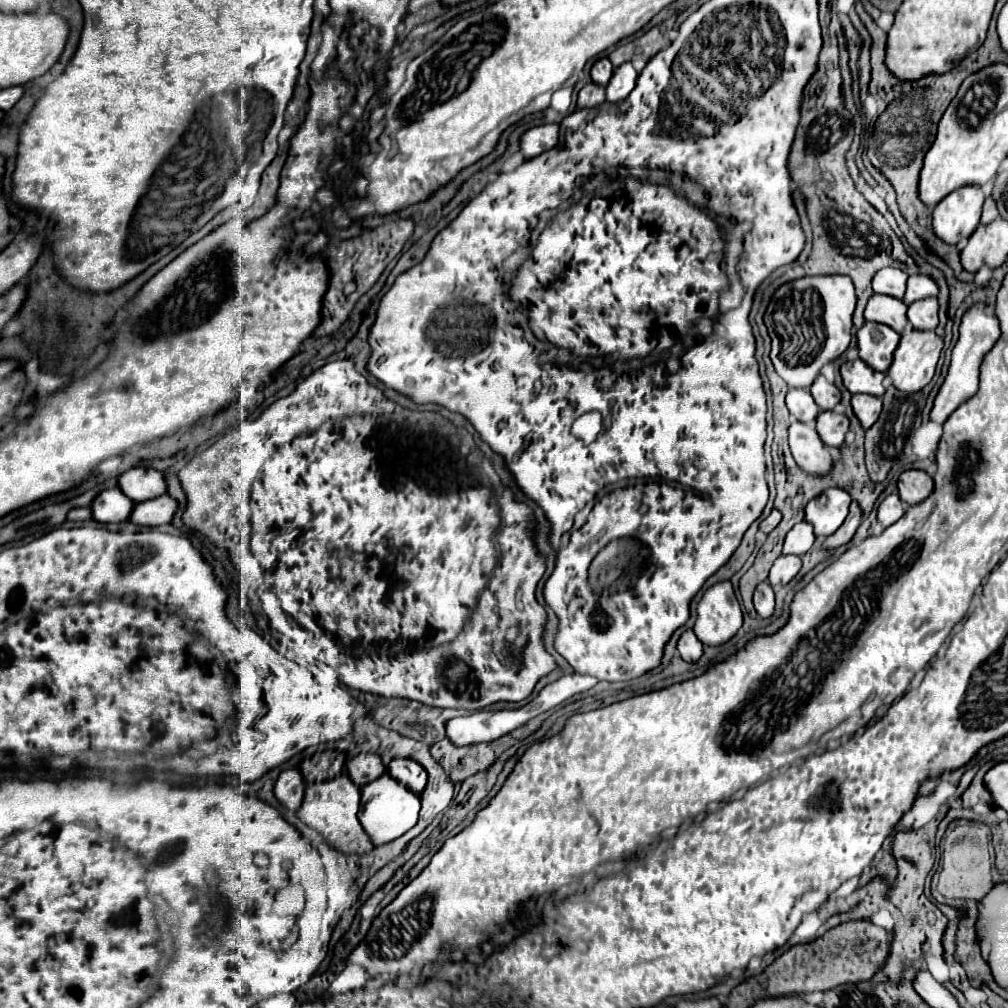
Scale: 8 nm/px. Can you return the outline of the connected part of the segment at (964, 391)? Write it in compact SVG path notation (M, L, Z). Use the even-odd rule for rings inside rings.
M973 304L967 314L963 316L963 322L959 326L959 340L953 348L951 354L951 366L949 372L945 376L945 382L935 398L935 406L931 410L931 420L943 424L949 414L963 404L967 398L971 398L977 392L977 382L979 382L979 366L983 362L983 354L987 354L991 350L991 346L995 344L995 340L999 340L999 322L995 316L987 314L987 306L985 304Z

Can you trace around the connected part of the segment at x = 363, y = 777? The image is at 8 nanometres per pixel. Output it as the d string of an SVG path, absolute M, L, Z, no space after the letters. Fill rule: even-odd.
M367 752L367 754L357 754L357 756L351 756L351 758L347 758L347 762L345 762L345 768L347 768L347 772L349 772L349 776L351 776L351 780L361 788L361 786L365 786L367 782L373 782L375 778L379 778L381 774L385 774L385 764L383 764L383 760L377 756L377 754L373 754L373 752Z

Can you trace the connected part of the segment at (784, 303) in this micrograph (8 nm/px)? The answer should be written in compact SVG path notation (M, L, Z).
M805 276L781 284L769 308L771 362L777 374L795 388L809 388L823 364L841 356L851 342L855 286L849 276Z

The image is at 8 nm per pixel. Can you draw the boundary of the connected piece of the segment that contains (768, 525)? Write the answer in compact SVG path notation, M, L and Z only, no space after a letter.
M773 508L773 510L771 510L771 514L761 522L761 526L759 526L759 528L761 528L763 532L767 532L767 534L769 534L771 530L775 530L775 528L777 528L777 524L781 522L781 518L783 518L783 514L781 514L777 508Z

